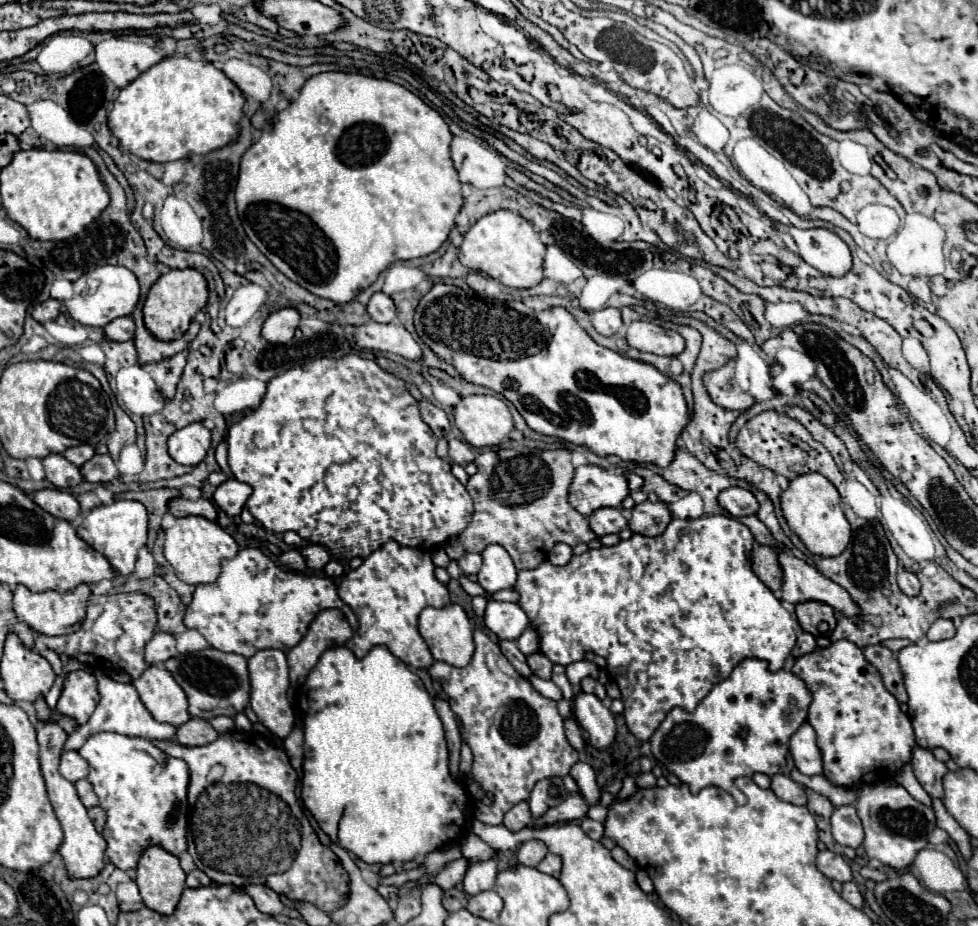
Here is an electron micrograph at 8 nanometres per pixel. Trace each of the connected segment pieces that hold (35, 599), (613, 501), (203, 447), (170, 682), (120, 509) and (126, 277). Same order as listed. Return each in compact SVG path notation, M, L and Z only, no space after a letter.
M18 584L14 590L14 612L20 622L28 624L34 632L46 634L46 636L60 636L60 634L70 634L76 630L78 624L84 622L86 616L86 602L90 596L90 586L80 584L74 590L68 592L30 592L26 586Z
M578 466L570 484L570 504L590 516L598 508L618 508L630 494L626 474L612 474L600 466Z
M200 422L188 424L186 428L176 430L168 438L170 456L184 466L200 464L200 460L204 460L208 450L210 450L210 430L204 428Z
M150 666L140 678L131 680L142 704L158 722L180 726L190 720L188 702L182 688L162 666Z
M118 500L110 506L98 506L90 510L90 514L78 526L78 536L96 552L104 554L118 576L128 576L134 572L138 550L146 544L148 530L148 514L140 502L134 500Z
M100 266L92 272L86 272L84 276L80 276L80 280L76 280L72 286L74 286L74 298L66 300L64 306L68 308L68 314L84 326L104 328L114 318L128 316L140 298L138 280L124 266Z

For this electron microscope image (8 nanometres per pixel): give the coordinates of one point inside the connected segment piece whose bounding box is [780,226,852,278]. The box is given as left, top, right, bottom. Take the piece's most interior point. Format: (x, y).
(822, 249)

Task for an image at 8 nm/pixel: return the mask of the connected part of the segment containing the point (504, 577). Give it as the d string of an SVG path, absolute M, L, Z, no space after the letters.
M490 544L482 552L482 568L478 572L478 584L488 592L508 590L516 584L516 568L510 554L500 544Z

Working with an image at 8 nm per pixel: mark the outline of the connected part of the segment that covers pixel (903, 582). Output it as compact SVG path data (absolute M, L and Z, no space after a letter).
M900 570L898 574L898 586L906 596L918 596L920 594L920 582L916 578L916 574L908 572L908 570Z

